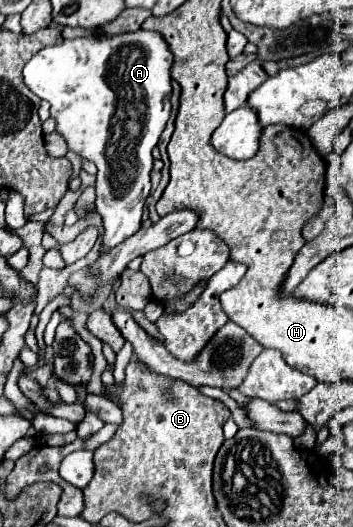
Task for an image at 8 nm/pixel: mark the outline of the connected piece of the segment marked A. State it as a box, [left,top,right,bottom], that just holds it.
[23,31,171,255]

